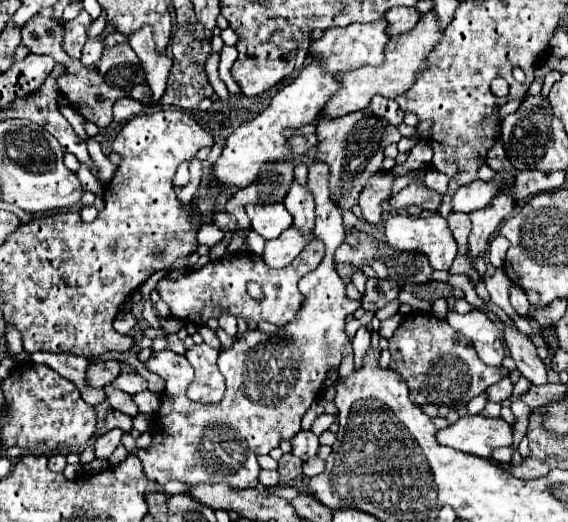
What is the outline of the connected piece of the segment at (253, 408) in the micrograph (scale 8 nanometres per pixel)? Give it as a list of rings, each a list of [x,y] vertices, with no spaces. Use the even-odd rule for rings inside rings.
[[[312,161],[308,165],[308,187],[316,199],[316,227],[314,235],[324,241],[326,255],[320,267],[308,275],[304,275],[298,283],[300,293],[306,295],[304,307],[300,315],[292,319],[284,329],[274,335],[266,335],[262,331],[246,331],[234,339],[230,349],[222,349],[220,353],[220,373],[226,379],[226,395],[216,405],[198,405],[190,401],[186,395],[187,388],[194,380],[194,369],[184,355],[174,353],[170,349],[154,353],[146,367],[166,379],[166,389],[161,397],[160,409],[156,413],[154,425],[154,439],[152,445],[138,453],[144,475],[150,481],[166,483],[170,479],[186,481],[190,485],[198,483],[226,483],[234,489],[250,489],[258,483],[258,455],[270,453],[282,439],[292,439],[300,431],[300,419],[310,409],[310,405],[322,395],[324,381],[330,371],[334,371],[340,361],[344,359],[344,351],[352,345],[352,339],[346,335],[346,315],[354,313],[360,307],[360,301],[346,299],[346,287],[334,269],[334,251],[344,239],[344,225],[342,225],[342,209],[332,201],[328,189],[328,175],[330,169],[322,161]]]

